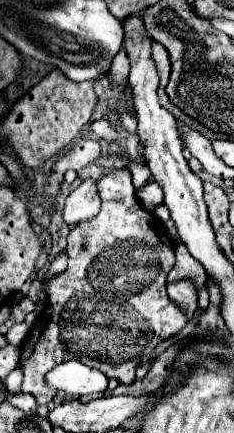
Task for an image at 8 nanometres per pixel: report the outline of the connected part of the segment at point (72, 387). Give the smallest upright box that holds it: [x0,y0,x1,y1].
[45,360,107,398]

